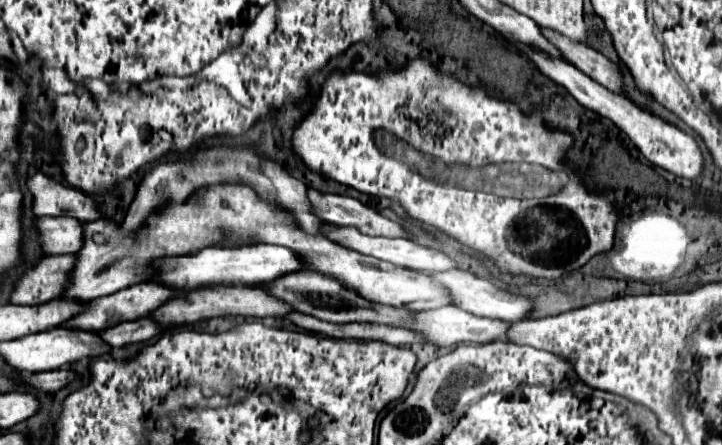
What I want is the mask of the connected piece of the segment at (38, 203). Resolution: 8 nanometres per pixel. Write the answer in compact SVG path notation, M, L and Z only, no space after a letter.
M42 173L28 175L26 187L32 193L32 213L36 217L74 217L82 223L100 217L94 201L88 195L60 185Z

